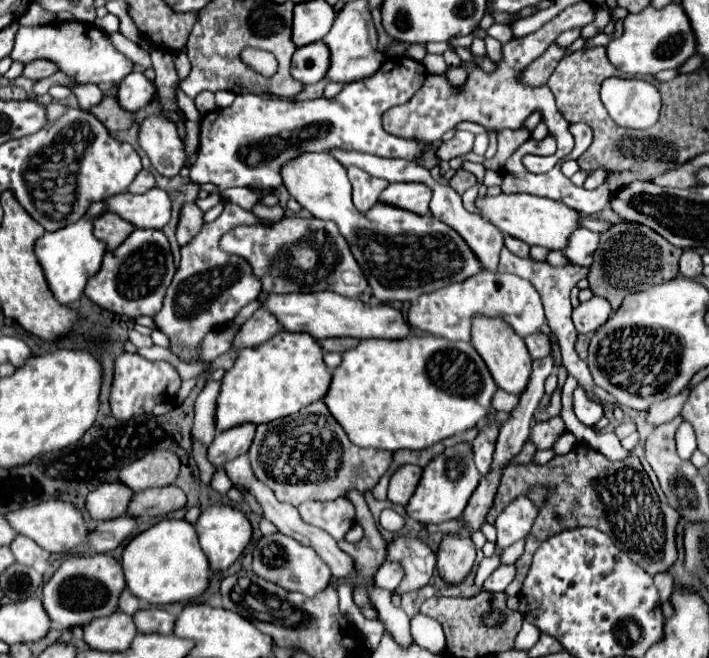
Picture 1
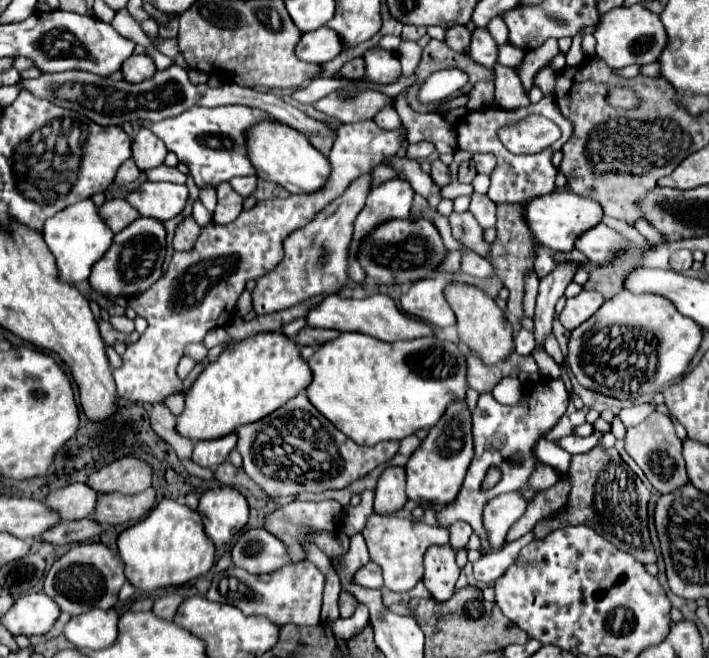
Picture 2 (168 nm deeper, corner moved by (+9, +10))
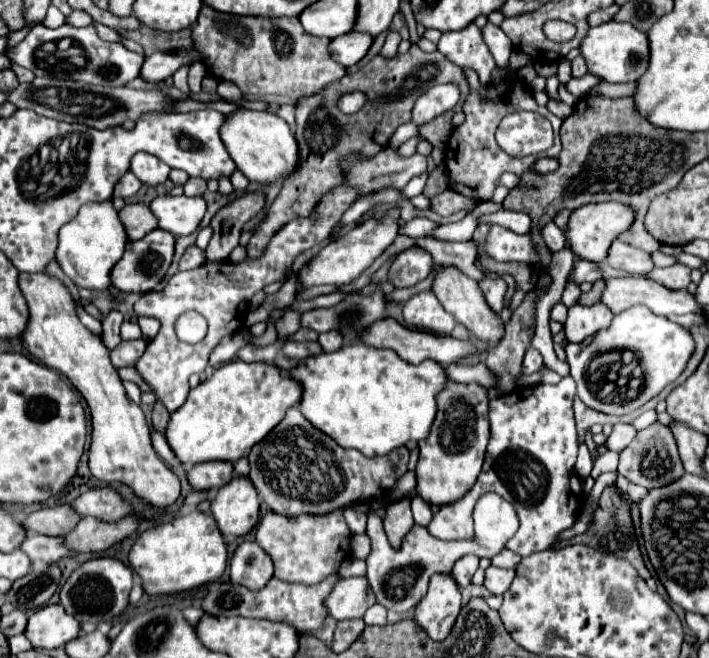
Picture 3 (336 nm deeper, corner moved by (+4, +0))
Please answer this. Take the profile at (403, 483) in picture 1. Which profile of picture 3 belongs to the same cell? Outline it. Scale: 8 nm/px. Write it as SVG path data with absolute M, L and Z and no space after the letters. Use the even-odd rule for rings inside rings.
M398 499L386 507L384 531L392 547L400 547L402 537L410 531L412 525L414 525L414 519L412 519L412 509L410 509L410 499Z

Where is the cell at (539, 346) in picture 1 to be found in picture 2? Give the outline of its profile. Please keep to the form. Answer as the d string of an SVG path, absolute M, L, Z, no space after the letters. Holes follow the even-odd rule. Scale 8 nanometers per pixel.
M521 329L515 335L515 353L529 355L533 349L535 349L535 337L533 337L533 333L527 331L527 329Z

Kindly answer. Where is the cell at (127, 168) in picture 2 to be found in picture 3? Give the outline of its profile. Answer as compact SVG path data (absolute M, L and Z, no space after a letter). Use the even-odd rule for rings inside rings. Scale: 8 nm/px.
M126 173L118 183L116 183L116 187L114 187L114 197L122 197L122 199L126 199L126 197L132 197L132 195L136 195L136 191L140 189L140 179L134 175L134 173Z

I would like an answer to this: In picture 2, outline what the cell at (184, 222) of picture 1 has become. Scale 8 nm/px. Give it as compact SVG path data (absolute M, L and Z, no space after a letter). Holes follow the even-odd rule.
M193 217L185 219L185 221L177 227L177 231L175 231L175 239L173 239L175 251L189 251L189 249L193 249L199 233L201 233L201 227L193 221Z

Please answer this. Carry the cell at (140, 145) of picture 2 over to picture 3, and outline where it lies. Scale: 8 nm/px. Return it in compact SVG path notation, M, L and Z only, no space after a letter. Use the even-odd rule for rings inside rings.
M144 151L136 153L132 157L132 165L130 171L146 185L160 185L168 179L170 167L166 163L162 163L160 159L156 159L154 155L148 155Z

